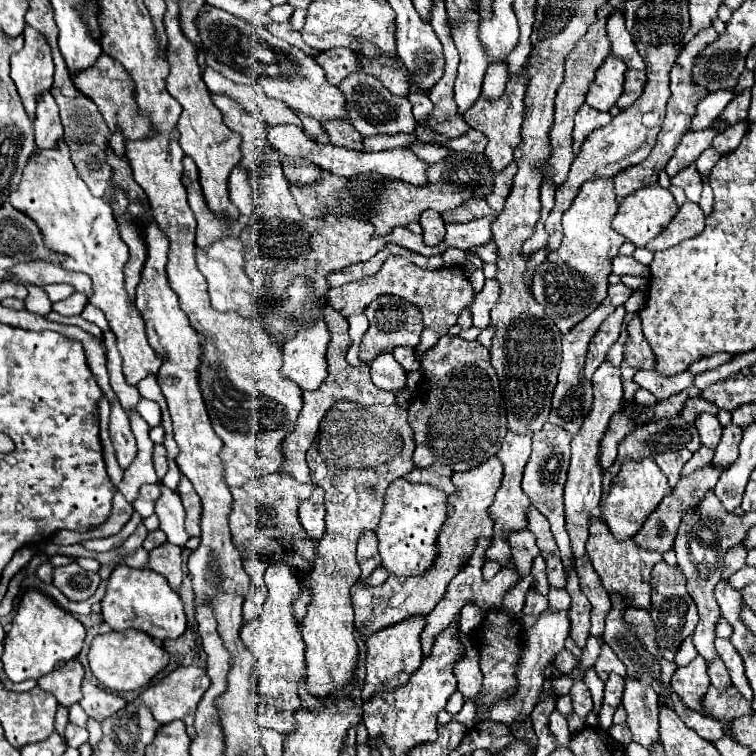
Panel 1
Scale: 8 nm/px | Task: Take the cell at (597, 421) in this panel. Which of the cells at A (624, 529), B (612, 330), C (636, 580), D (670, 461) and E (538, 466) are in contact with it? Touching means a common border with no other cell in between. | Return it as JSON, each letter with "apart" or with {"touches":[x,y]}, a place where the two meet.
{"A":{"touches":[599,504]},"B":{"touches":[597,368]},"C":{"touches":[588,532]},"D":"apart","E":{"touches":[563,502]}}

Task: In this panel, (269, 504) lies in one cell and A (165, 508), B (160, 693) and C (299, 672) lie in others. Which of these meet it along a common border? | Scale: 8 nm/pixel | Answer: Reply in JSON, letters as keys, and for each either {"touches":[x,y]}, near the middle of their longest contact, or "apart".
{"A":"apart","B":"apart","C":{"touches":[284,563]}}

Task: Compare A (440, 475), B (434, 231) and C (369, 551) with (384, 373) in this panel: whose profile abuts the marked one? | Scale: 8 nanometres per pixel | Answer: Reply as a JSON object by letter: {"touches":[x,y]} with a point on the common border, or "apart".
{"A":"apart","B":"apart","C":"apart"}

